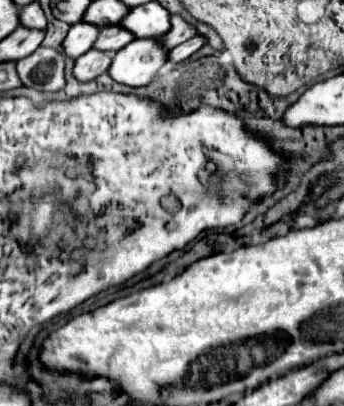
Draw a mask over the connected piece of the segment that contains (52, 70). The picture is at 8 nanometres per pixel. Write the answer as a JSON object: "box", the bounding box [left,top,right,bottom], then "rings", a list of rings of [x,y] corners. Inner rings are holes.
{"box":[17,45,65,91],"rings":[[[41,45],[35,53],[19,59],[17,73],[23,85],[39,91],[59,91],[65,87],[65,53]]]}

